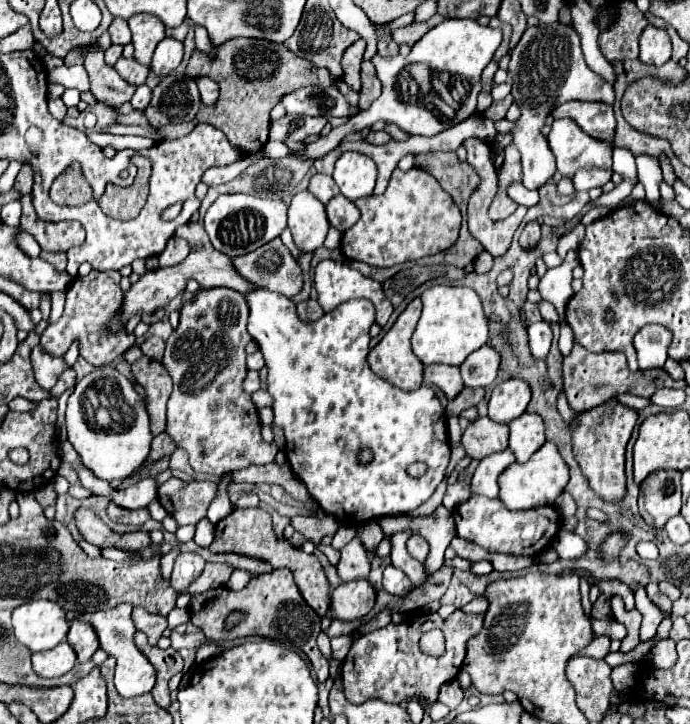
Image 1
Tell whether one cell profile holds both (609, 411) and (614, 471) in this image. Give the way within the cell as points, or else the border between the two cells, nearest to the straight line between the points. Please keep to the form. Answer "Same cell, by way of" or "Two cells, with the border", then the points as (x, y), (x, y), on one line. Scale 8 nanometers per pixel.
Same cell, by way of (609, 450), (612, 469)

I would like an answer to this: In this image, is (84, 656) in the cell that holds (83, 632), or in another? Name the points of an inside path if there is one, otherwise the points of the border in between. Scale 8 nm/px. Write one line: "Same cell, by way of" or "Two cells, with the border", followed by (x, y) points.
Same cell, by way of (87, 644)

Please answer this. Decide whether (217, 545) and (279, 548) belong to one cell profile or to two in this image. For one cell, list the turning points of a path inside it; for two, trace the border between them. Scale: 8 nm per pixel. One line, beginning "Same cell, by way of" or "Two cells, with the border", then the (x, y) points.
Same cell, by way of (240, 542)

